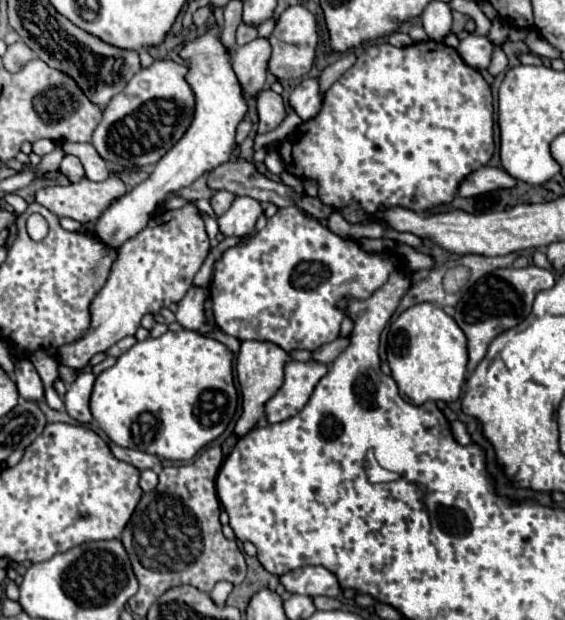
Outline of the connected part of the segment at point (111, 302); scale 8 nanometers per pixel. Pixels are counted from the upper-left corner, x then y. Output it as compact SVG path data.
M187 201L175 211L157 211L145 229L119 247L111 275L91 303L89 331L83 339L59 347L59 363L73 369L83 369L95 353L107 351L127 335L135 335L145 313L157 313L159 309L185 297L207 255L209 237L205 231L205 221L193 201Z

